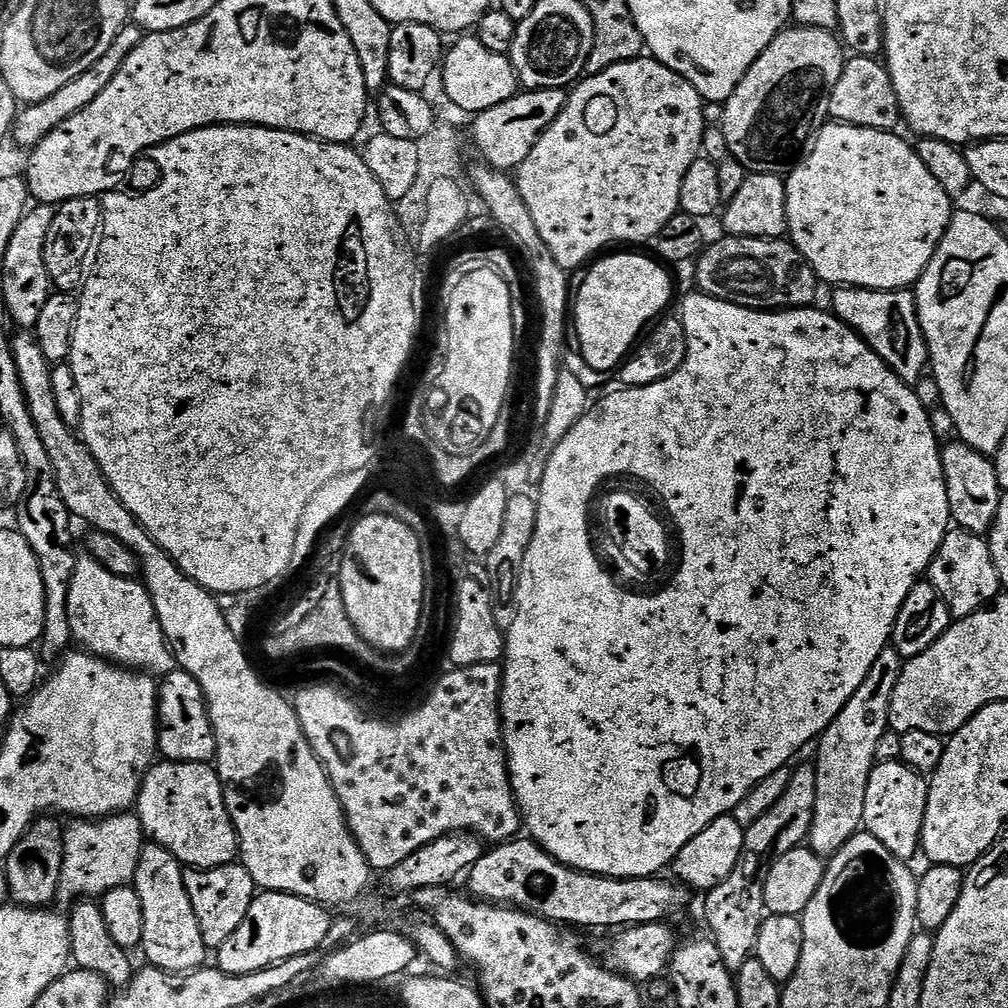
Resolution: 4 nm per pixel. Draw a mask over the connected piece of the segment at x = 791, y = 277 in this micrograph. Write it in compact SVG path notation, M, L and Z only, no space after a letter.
M727 234L721 237L721 240L716 240L713 244L711 241L694 264L695 287L704 295L743 308L756 308L760 312L807 308L817 303L818 281L814 270L787 239L767 240Z

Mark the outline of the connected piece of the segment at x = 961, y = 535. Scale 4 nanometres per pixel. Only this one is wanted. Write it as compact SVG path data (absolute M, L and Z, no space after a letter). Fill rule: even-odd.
M949 530L938 554L932 559L926 576L938 590L938 594L942 594L946 606L956 618L974 614L1002 592L987 539L963 530Z

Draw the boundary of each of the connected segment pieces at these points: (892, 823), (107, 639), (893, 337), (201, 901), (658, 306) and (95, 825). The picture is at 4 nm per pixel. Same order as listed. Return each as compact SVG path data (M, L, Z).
M898 759L894 762L877 762L872 768L870 782L866 782L866 810L863 831L869 832L894 858L912 862L921 851L920 835L926 818L929 781L909 764Z
M85 559L77 563L68 591L73 641L83 651L117 666L144 666L140 664L152 656L151 640L162 636L152 600L135 579L115 576L96 560Z
M840 286L833 292L836 293L832 296L831 311L868 343L881 362L898 374L903 384L914 386L926 375L930 368L928 343L924 341L920 329L916 297L911 291L879 292L869 288Z
M239 862L223 864L217 868L185 871L184 885L194 914L198 918L204 943L212 950L219 948L222 942L226 942L226 938L230 938L230 934L234 934L234 930L238 930L238 926L242 926L242 918L246 918L246 910L258 894L256 883Z
M636 250L617 252L620 252L617 256L605 255L600 258L605 260L597 259L587 269L589 272L585 274L580 289L577 292L575 289L574 303L570 308L571 319L576 319L580 356L596 372L619 369L645 329L665 311L663 308L672 300L669 269L659 259L651 255L639 256Z
M128 814L103 818L80 818L67 825L64 833L63 883L85 897L100 898L111 888L131 885L140 861L142 829L139 819Z

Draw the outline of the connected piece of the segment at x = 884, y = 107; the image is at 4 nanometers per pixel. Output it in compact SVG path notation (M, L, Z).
M855 54L845 59L842 78L838 78L834 90L826 97L826 112L835 123L883 132L893 131L902 120L887 67L879 59Z

